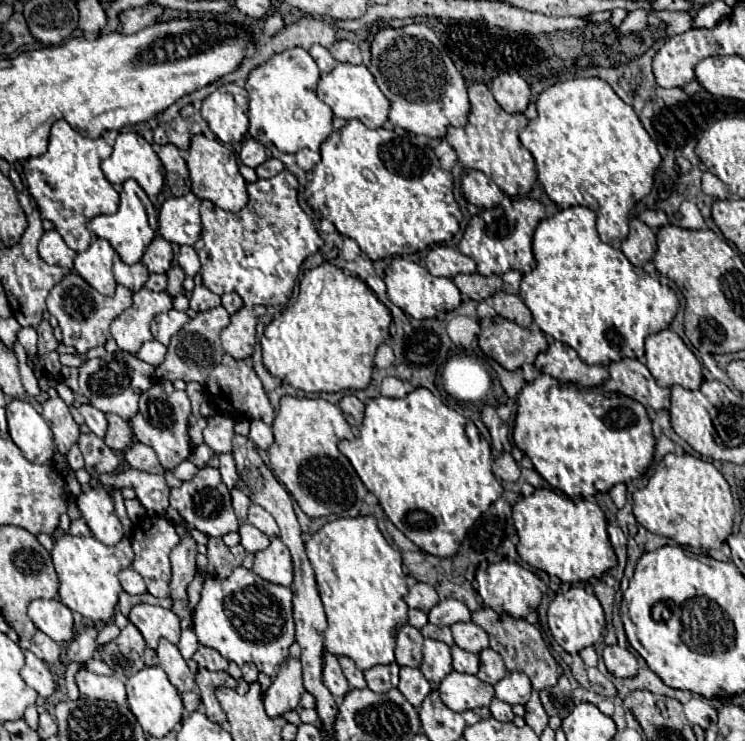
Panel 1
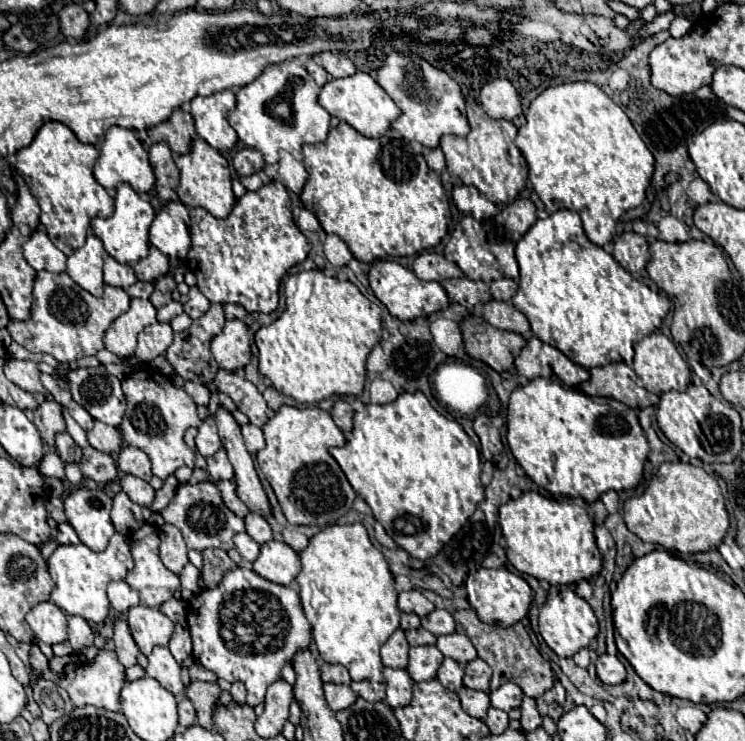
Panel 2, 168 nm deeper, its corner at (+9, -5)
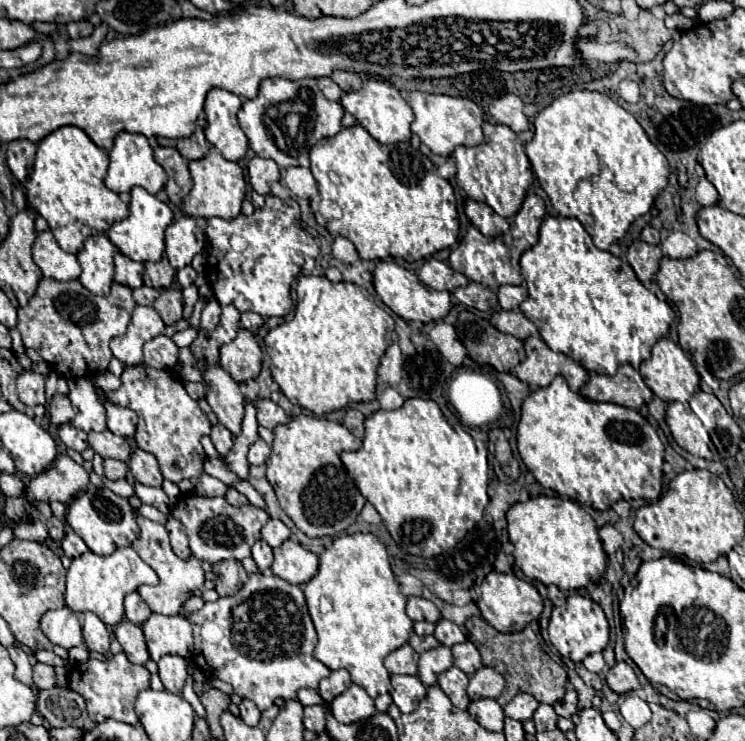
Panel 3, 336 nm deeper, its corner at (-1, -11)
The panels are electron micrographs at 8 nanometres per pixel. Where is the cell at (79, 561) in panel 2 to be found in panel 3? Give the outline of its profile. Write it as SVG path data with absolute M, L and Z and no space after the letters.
M116 547L108 557L86 551L76 557L66 573L66 607L76 613L92 611L104 625L116 627L124 619L124 597L136 591L140 585L156 585L156 571L146 565L132 547Z

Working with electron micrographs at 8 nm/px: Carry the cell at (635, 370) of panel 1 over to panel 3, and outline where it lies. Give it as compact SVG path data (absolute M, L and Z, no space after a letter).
M620 365L614 375L588 373L588 383L580 389L580 395L592 401L608 401L630 409L640 409L642 403L652 399L652 391L644 385L644 379L630 365Z

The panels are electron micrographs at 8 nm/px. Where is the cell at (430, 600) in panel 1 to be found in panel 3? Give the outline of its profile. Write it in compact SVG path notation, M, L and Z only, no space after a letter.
M408 597L406 613L412 621L430 621L436 623L440 619L440 611L436 605L424 597Z

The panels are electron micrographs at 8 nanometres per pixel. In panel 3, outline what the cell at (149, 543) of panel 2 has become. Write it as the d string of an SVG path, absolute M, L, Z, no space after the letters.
M136 511L136 519L140 525L140 537L136 539L136 543L132 543L132 549L158 573L160 583L158 587L138 587L140 597L148 603L148 607L154 613L162 613L162 615L178 615L182 611L182 605L192 597L194 591L202 589L204 585L204 571L200 567L200 561L196 557L188 557L188 559L180 559L178 555L174 555L170 541L168 541L168 533L160 523L154 523L146 517L142 517Z

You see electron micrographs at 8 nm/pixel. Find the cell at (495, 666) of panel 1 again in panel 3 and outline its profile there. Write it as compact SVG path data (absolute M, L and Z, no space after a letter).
M482 667L480 671L476 671L470 677L470 685L468 685L468 697L472 701L478 699L496 699L504 689L504 677L492 669L492 667Z

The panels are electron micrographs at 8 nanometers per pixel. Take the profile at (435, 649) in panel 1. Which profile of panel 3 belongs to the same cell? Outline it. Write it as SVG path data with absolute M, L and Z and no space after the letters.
M438 645L430 651L424 651L418 661L418 677L426 687L434 685L438 675L452 667L452 651L446 645Z

